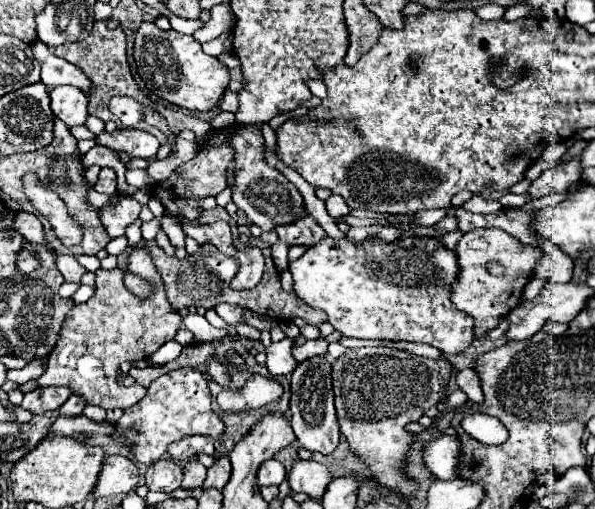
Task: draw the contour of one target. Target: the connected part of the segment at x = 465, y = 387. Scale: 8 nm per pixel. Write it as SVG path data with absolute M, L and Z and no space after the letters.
M460 370L456 374L456 384L468 396L470 402L480 404L484 400L484 394L482 394L482 388L480 388L480 380L478 380L476 372L472 372L472 370Z

